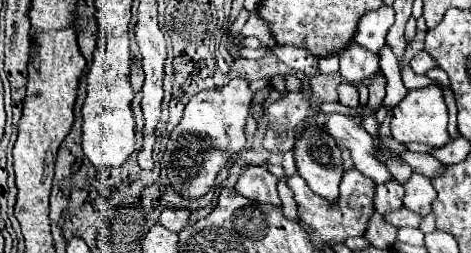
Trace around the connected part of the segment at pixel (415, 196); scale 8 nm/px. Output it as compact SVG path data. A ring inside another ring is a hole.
M414 173L404 187L406 187L404 207L426 217L432 211L432 201L436 199L436 189L432 187L432 181L424 175Z

